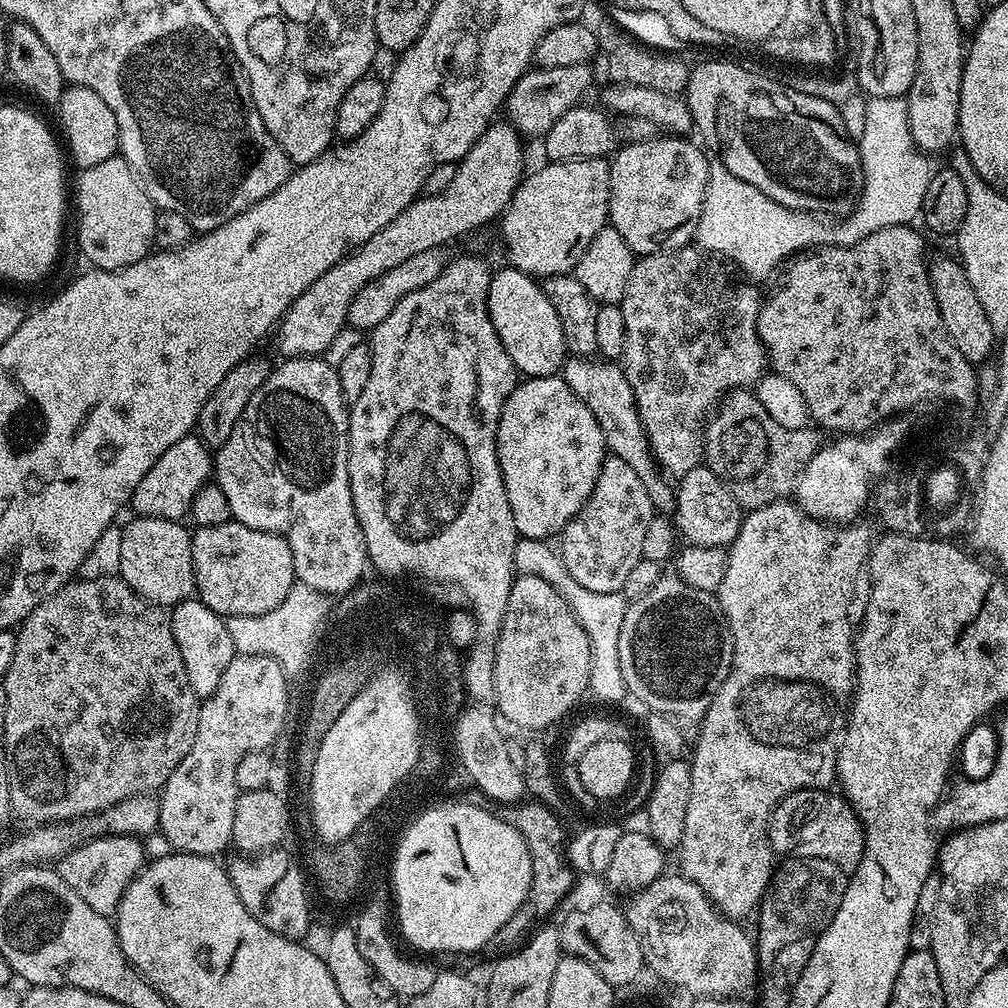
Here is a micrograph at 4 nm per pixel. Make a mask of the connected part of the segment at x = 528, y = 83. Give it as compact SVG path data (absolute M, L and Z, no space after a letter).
M588 64L578 66L558 66L557 68L533 67L524 73L523 78L512 88L506 101L507 123L513 124L521 137L542 138L566 114L566 110L577 107L584 91L592 84L592 72Z

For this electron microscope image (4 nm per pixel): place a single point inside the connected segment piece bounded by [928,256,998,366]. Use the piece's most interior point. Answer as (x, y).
(961, 314)

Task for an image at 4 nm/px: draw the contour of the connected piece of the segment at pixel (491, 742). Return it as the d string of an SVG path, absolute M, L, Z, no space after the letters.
M472 708L469 712L461 711L455 717L456 752L460 755L458 764L470 772L473 785L483 792L492 802L516 802L525 795L524 777L521 769L512 761L508 753L508 744L500 733L500 728L484 712Z

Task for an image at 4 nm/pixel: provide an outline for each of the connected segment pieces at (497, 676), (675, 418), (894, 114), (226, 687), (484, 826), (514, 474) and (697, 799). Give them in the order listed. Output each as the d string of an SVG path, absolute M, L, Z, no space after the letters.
M520 574L512 581L510 598L500 627L500 639L496 642L494 666L494 704L512 724L520 728L548 728L556 724L580 699L592 684L592 651L590 638L581 626L580 619L572 612L568 600L537 576Z
M685 246L676 249L675 252L657 252L655 256L641 256L632 265L630 282L626 286L626 294L620 299L622 318L626 318L626 350L622 357L622 367L626 374L626 382L630 382L630 390L634 390L634 402L638 414L642 418L642 426L648 435L648 445L652 448L652 455L659 467L669 477L679 478L694 470L701 463L704 455L704 430L710 413L719 405L722 394L733 390L748 390L764 376L764 368L769 367L768 353L764 350L764 343L760 341L758 334L758 314L762 303L762 292L755 283L747 279L735 280L723 263L717 262L711 255L705 254L699 247Z
M872 98L866 106L866 130L859 137L860 161L864 171L864 188L856 207L843 217L842 222L823 224L823 219L817 218L810 212L799 212L793 208L782 206L774 202L762 190L750 186L750 182L742 182L742 178L734 178L730 170L719 158L709 159L708 185L704 195L704 205L700 221L696 227L695 243L705 253L715 254L725 261L733 260L738 267L744 268L743 275L749 281L761 282L773 275L785 260L793 257L798 252L811 250L817 246L847 246L857 244L862 238L874 234L878 230L899 224L911 225L912 219L921 215L926 198L926 186L930 186L930 178L934 171L929 157L921 152L914 142L908 121L908 102L904 98Z
M237 655L226 666L226 674L222 674L222 682L218 682L218 690L214 694L203 697L198 714L198 734L194 734L194 746L190 746L190 754L174 766L174 774L159 789L160 826L158 831L171 842L178 852L189 852L195 856L219 857L224 847L232 844L234 823L234 806L240 787L234 782L238 762L251 752L262 752L271 749L271 744L280 736L284 728L284 719L290 712L287 678L284 668L269 656Z
M453 802L444 810L432 813L430 818L420 820L417 828L412 828L412 832L404 840L404 849L398 853L396 860L396 889L398 889L398 900L394 904L394 916L400 919L400 932L416 948L421 948L424 952L476 952L483 949L492 941L494 934L510 918L523 908L524 901L528 899L528 891L532 888L532 871L530 870L530 850L526 850L526 842L522 834L514 826L502 822L495 811L488 808L470 806L463 802Z
M557 374L517 383L500 415L496 453L517 533L526 540L548 540L563 532L590 498L606 449L602 426Z
M779 500L773 504L767 504L761 508L751 509L741 519L740 529L738 534L733 538L730 547L727 549L728 553L728 565L726 566L726 574L722 578L722 586L718 589L718 599L720 602L720 609L724 611L724 617L728 623L728 629L732 635L732 645L734 646L734 658L732 659L732 669L730 674L726 678L726 682L722 682L722 686L718 690L718 694L714 698L714 702L710 702L710 710L706 710L704 715L704 721L700 723L698 729L698 735L700 737L696 740L696 749L693 750L692 756L690 752L690 763L692 765L692 777L690 778L690 802L686 806L686 830L682 834L682 842L678 849L678 855L680 855L680 868L679 871L683 875L687 876L689 880L693 880L697 886L701 888L704 893L712 899L713 904L719 908L722 915L727 916L729 920L735 920L737 922L743 921L743 916L750 917L757 911L760 899L764 896L764 893L768 891L768 883L772 877L774 871L774 853L770 842L768 841L768 820L772 817L772 811L776 809L776 803L782 798L786 798L791 792L796 791L797 788L818 788L821 790L827 789L827 784L837 779L836 775L836 756L840 752L840 742L844 735L845 727L848 723L848 717L850 715L850 709L854 699L854 693L856 691L856 649L854 647L854 624L852 628L852 620L848 617L848 603L852 600L852 591L856 588L856 579L865 571L866 565L870 559L870 553L872 551L872 545L874 543L874 535L870 529L864 525L864 522L853 522L850 524L837 524L835 522L825 522L822 520L815 520L810 514L806 514L800 509L799 504L795 502L789 502L788 500Z

